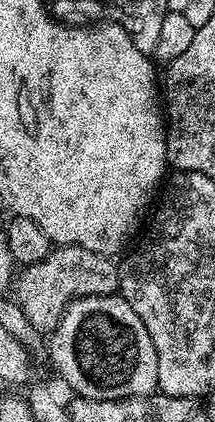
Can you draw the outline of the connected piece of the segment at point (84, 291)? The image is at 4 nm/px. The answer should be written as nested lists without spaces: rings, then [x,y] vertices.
[[[74,244],[54,247],[43,262],[35,262],[16,273],[16,304],[22,308],[35,330],[52,334],[57,328],[55,322],[61,321],[69,305],[80,296],[111,296],[118,291],[119,268],[113,262],[110,257],[83,250]]]

